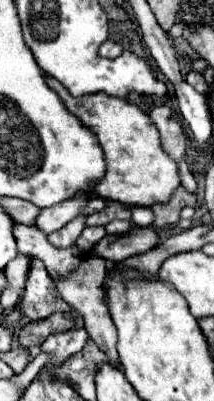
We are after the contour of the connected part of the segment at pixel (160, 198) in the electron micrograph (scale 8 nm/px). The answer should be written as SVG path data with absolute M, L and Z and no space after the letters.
M47 74L43 76L49 88L53 88L65 102L69 112L83 120L83 124L99 138L99 146L103 148L107 164L105 176L93 184L93 192L99 198L133 206L151 206L155 202L167 202L171 198L171 192L181 184L179 170L175 168L175 162L167 156L167 152L163 152L155 124L151 124L149 116L137 104L111 98L105 92L75 98L67 92L67 88L63 88L63 84L59 84L59 80L53 80Z

